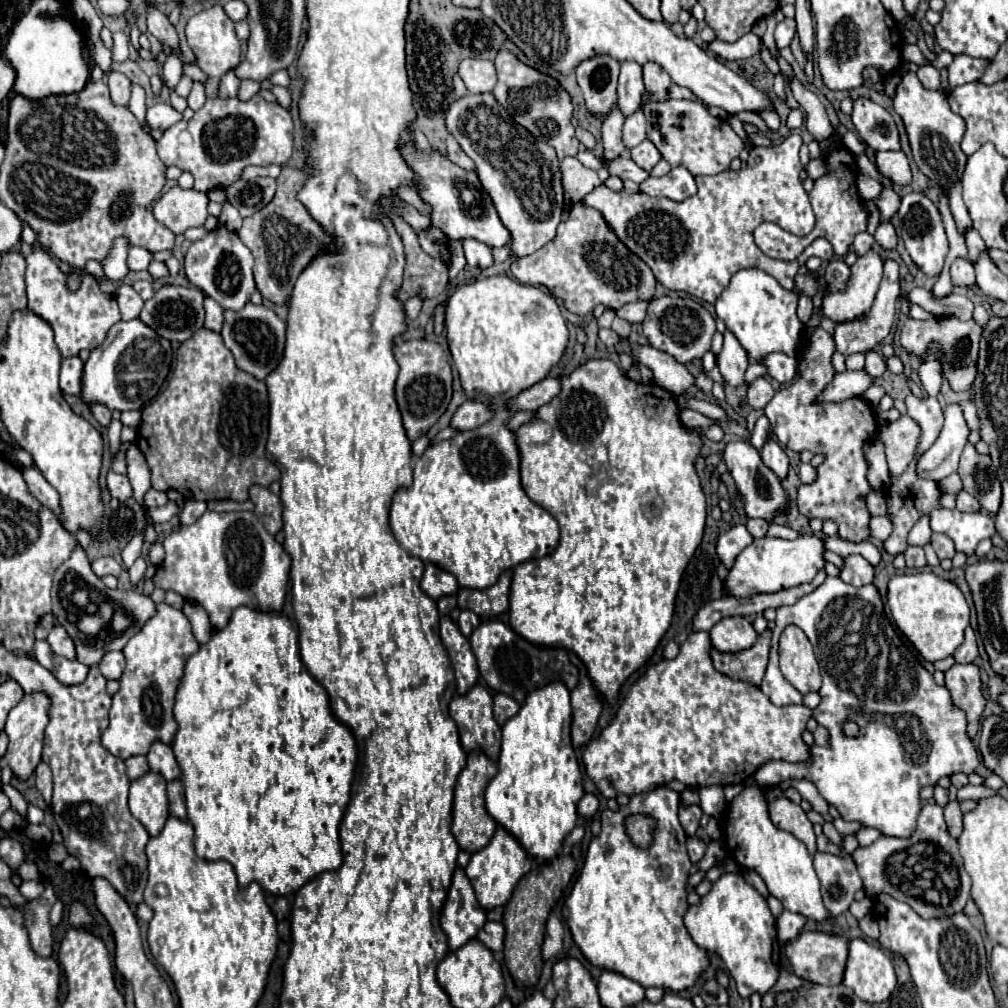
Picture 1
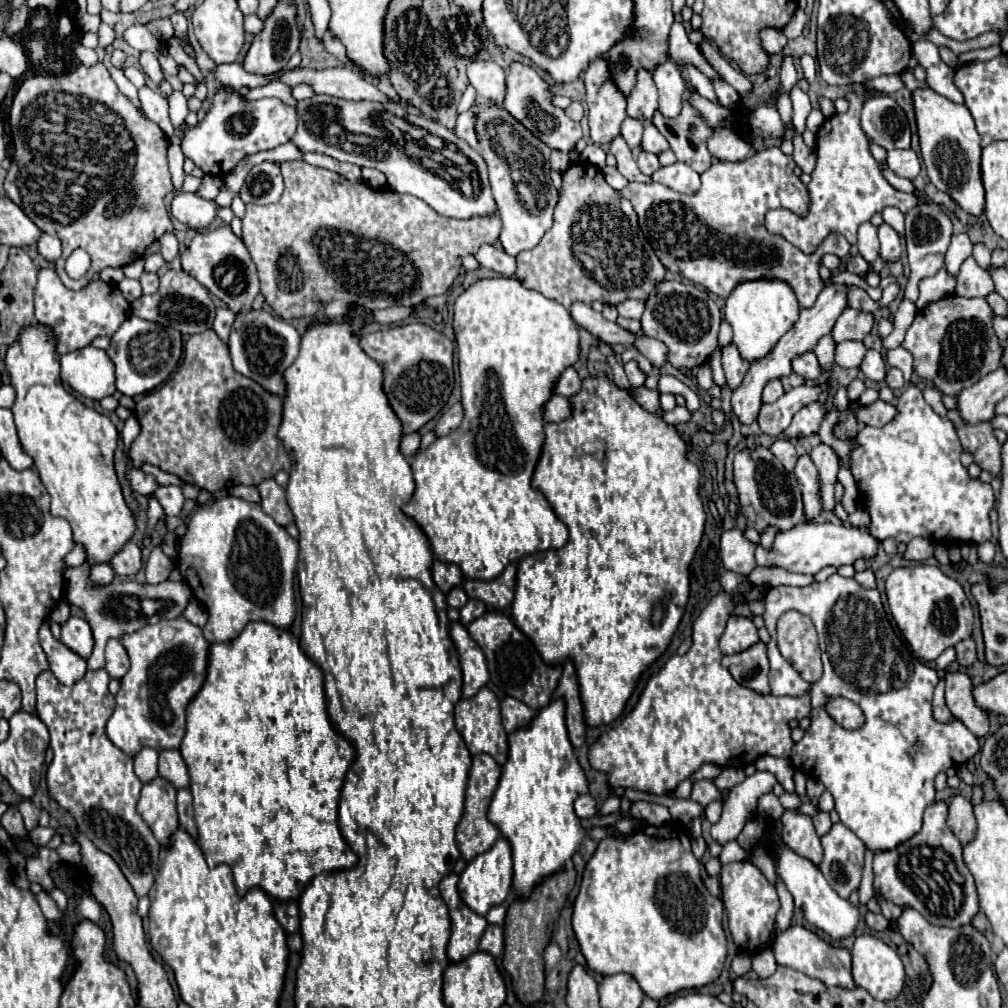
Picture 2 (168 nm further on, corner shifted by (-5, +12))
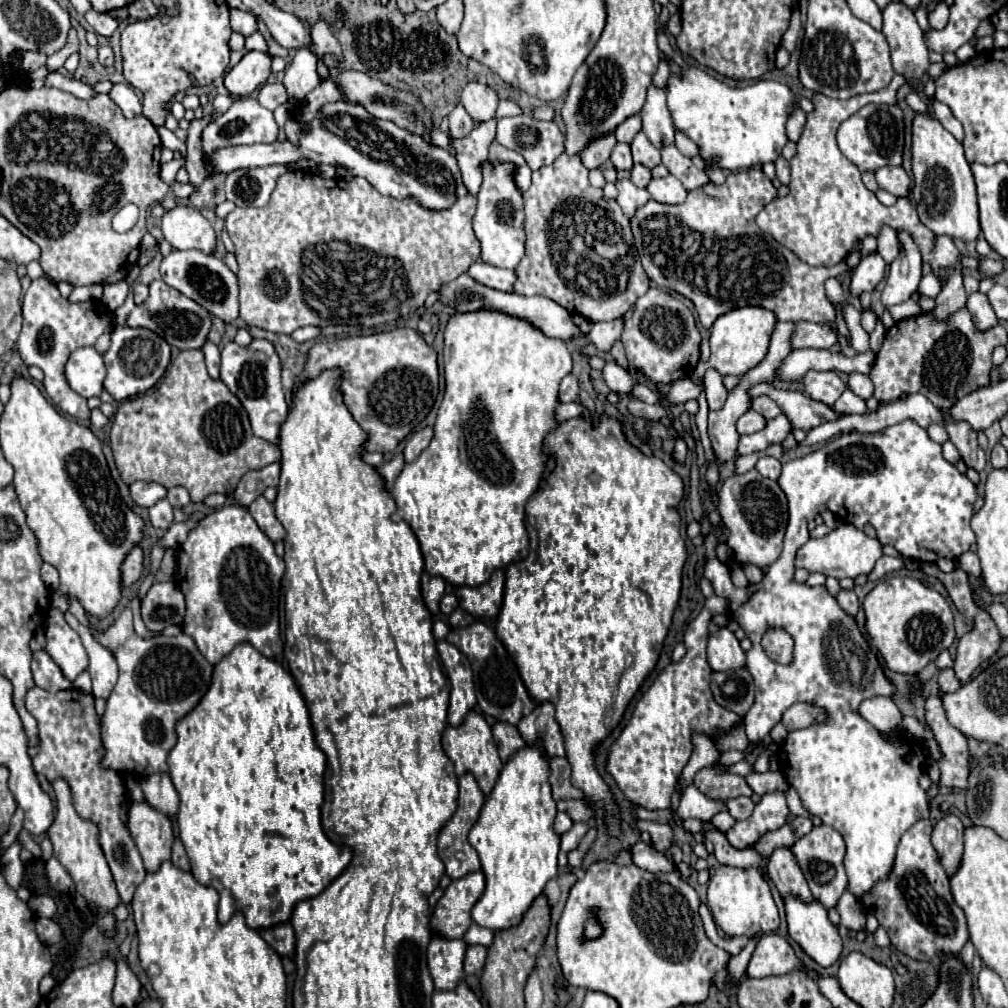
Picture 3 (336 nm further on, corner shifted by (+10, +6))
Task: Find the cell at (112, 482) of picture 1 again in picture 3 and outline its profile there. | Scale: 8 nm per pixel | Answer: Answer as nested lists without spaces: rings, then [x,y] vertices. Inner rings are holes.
[[[135,481],[129,485],[129,493],[131,499],[141,505],[141,507],[151,507],[153,503],[157,503],[159,499],[165,497],[167,489],[159,483],[147,483],[147,481]]]

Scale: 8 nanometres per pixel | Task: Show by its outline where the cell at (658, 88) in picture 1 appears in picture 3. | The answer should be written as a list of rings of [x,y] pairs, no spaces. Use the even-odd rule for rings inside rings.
[[[649,85],[647,101],[641,109],[641,117],[643,117],[643,133],[649,137],[649,141],[655,147],[673,143],[675,127],[673,127],[669,109],[667,109],[665,89],[657,85]]]

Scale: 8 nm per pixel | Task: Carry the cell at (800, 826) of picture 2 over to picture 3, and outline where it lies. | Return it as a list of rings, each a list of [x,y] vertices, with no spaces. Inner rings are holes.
[[[777,847],[769,859],[767,871],[781,897],[797,895],[805,903],[813,901],[811,889],[801,873],[801,867],[797,865],[797,857],[793,857],[791,847]]]

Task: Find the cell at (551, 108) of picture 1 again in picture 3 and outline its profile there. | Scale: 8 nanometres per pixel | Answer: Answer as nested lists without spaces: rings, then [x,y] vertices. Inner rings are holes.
[[[535,117],[499,119],[495,141],[521,153],[533,171],[551,165],[565,151],[561,129],[553,121],[537,121]]]

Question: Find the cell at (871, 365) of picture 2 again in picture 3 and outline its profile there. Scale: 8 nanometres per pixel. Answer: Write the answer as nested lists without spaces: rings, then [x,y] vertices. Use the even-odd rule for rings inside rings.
[[[849,373],[847,387],[853,393],[857,393],[861,399],[869,399],[873,395],[873,383],[871,383],[869,375],[863,375],[863,373]]]

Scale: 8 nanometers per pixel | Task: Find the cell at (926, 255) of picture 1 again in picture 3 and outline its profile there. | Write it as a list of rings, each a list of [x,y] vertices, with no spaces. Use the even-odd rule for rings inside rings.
[[[899,231],[897,239],[901,243],[901,251],[899,251],[897,259],[891,263],[887,285],[885,285],[883,297],[881,297],[885,307],[881,318],[887,329],[890,329],[891,325],[895,323],[892,316],[889,315],[889,307],[903,303],[911,295],[915,295],[919,281],[923,277],[923,273],[921,273],[923,259],[921,259],[921,251],[917,249],[917,243],[913,241],[913,237],[909,237],[909,233],[905,233],[905,231]]]

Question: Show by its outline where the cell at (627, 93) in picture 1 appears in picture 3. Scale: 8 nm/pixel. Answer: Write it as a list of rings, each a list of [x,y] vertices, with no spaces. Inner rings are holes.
[[[633,115],[633,117],[627,117],[621,125],[617,125],[615,129],[615,137],[617,141],[623,141],[623,143],[631,143],[633,137],[641,131],[641,115]]]

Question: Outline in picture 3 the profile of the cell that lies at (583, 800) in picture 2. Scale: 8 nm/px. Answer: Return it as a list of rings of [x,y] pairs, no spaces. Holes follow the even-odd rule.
[[[557,813],[557,819],[555,819],[555,823],[553,823],[555,833],[563,835],[565,831],[569,831],[569,829],[571,829],[571,825],[573,825],[573,821],[571,821],[571,817],[569,817],[567,813]]]

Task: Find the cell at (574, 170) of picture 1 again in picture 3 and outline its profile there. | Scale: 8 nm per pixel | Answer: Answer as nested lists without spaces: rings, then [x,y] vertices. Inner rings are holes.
[[[493,143],[489,147],[489,161],[497,163],[497,161],[517,161],[517,165],[525,165],[525,159],[519,153],[513,153],[511,149],[505,149],[499,143]]]

